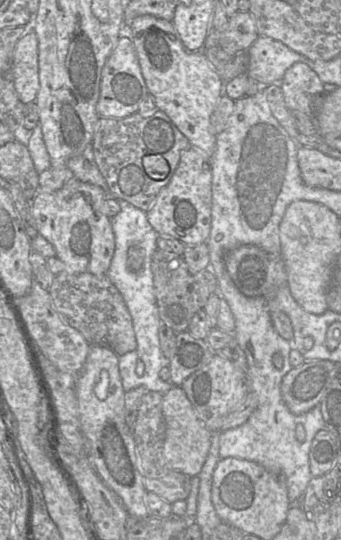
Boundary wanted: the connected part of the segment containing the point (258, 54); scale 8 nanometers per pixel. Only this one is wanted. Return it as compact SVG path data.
M259 36L246 54L246 75L261 86L280 83L293 64L307 62L307 57L266 36Z

